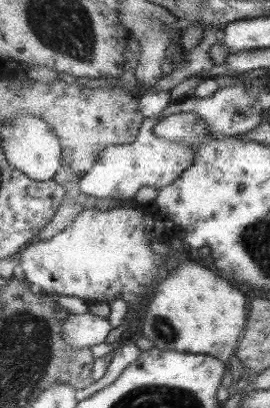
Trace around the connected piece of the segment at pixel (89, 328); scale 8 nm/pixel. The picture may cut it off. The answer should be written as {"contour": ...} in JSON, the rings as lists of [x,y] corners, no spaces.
{"contour":[[[90,312],[85,315],[72,315],[64,327],[66,340],[75,351],[97,349],[105,343],[113,329],[108,318]]]}

